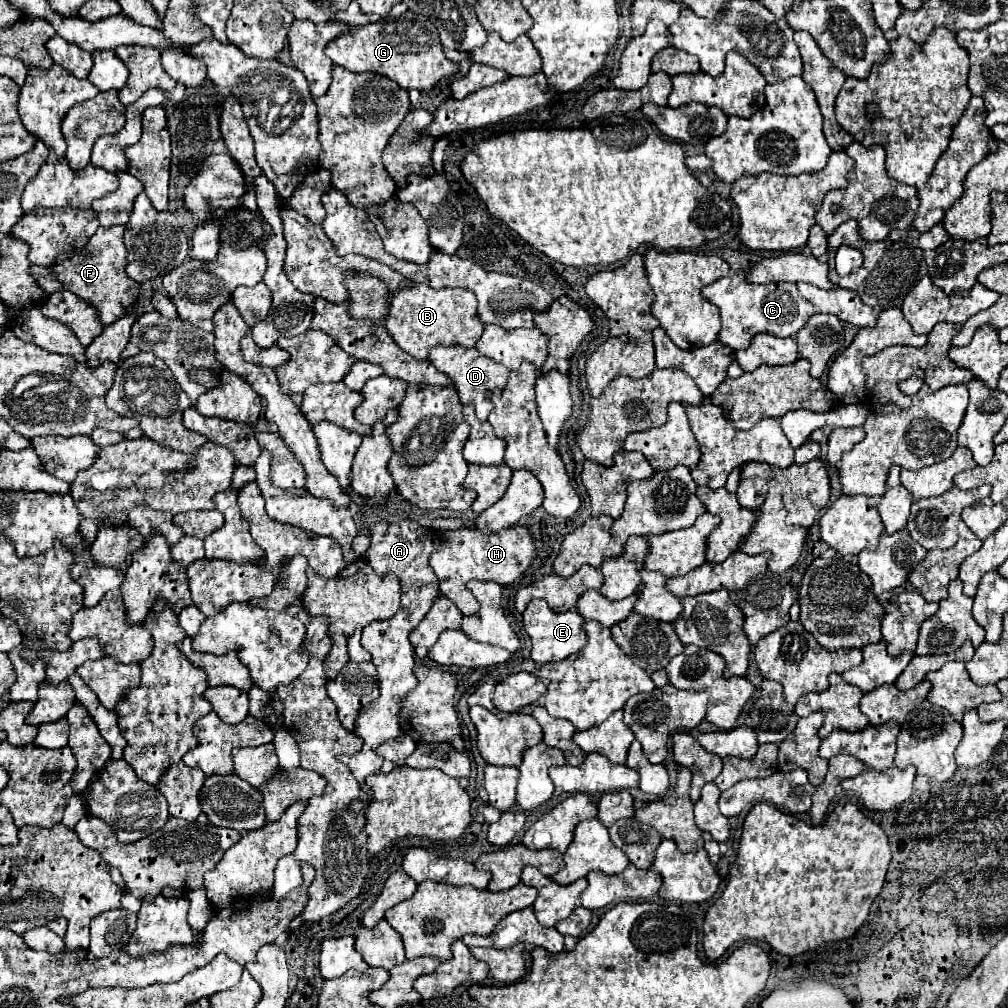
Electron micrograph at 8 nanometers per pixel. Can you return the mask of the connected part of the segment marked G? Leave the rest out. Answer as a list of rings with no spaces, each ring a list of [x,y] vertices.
[[[403,12],[401,18],[393,22],[373,22],[367,26],[357,26],[353,32],[333,40],[325,54],[339,66],[347,68],[349,72],[373,72],[391,78],[405,90],[421,90],[431,92],[441,78],[457,74],[461,68],[459,64],[451,62],[445,52],[443,44],[439,42],[439,34],[433,26],[427,26],[427,16],[419,16],[417,12]]]

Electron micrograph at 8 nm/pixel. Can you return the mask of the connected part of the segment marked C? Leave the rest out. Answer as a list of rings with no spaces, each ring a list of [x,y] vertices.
[[[743,272],[731,274],[709,284],[703,290],[703,296],[719,308],[721,314],[721,332],[719,342],[725,342],[733,350],[747,348],[755,334],[767,332],[779,338],[795,338],[797,332],[807,324],[815,314],[811,302],[799,296],[797,284],[789,282],[771,282],[771,284],[753,284],[745,280]]]

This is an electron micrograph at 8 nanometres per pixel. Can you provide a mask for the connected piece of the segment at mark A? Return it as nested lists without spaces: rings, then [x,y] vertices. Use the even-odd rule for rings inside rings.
[[[399,520],[399,522],[373,522],[369,530],[371,530],[371,546],[365,558],[379,574],[399,576],[401,608],[393,618],[373,622],[363,628],[361,644],[367,652],[371,652],[371,662],[377,666],[381,696],[377,702],[363,708],[356,722],[354,733],[363,739],[361,754],[339,758],[349,766],[351,774],[357,776],[359,782],[365,782],[367,776],[377,774],[377,770],[383,764],[383,758],[375,754],[375,746],[385,742],[387,738],[395,738],[401,734],[397,710],[401,708],[401,698],[405,698],[405,694],[413,690],[413,686],[417,686],[417,678],[413,674],[415,650],[413,644],[409,642],[409,634],[425,618],[425,614],[439,596],[439,582],[437,576],[433,574],[433,568],[429,566],[429,554],[433,552],[433,532],[429,528],[421,526],[415,520]]]

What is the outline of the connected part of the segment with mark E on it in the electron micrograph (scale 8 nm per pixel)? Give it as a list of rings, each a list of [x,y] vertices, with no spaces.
[[[533,600],[527,610],[523,612],[523,626],[527,634],[531,636],[533,650],[531,650],[531,660],[539,666],[555,660],[565,660],[567,656],[579,652],[587,644],[587,634],[583,630],[585,618],[579,612],[553,612],[549,610],[545,600]]]

